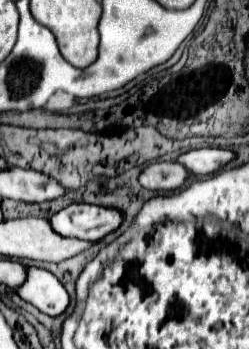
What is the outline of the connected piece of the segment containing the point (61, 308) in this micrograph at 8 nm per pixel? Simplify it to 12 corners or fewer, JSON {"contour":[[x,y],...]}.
{"contour":[[28,269],[16,293],[50,317],[70,305],[64,285],[46,269]]}

